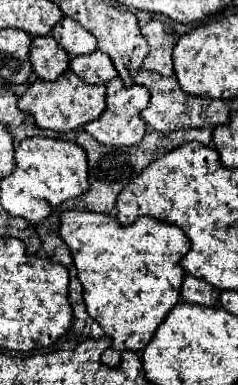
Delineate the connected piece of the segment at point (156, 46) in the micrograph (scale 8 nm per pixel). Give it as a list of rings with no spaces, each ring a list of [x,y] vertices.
[[[155,18],[155,20],[147,22],[141,28],[141,32],[147,38],[149,48],[151,48],[147,58],[143,60],[143,68],[145,70],[155,70],[163,76],[173,76],[171,52],[173,52],[173,46],[177,42],[177,34],[171,28],[171,24],[167,24],[161,18]]]

